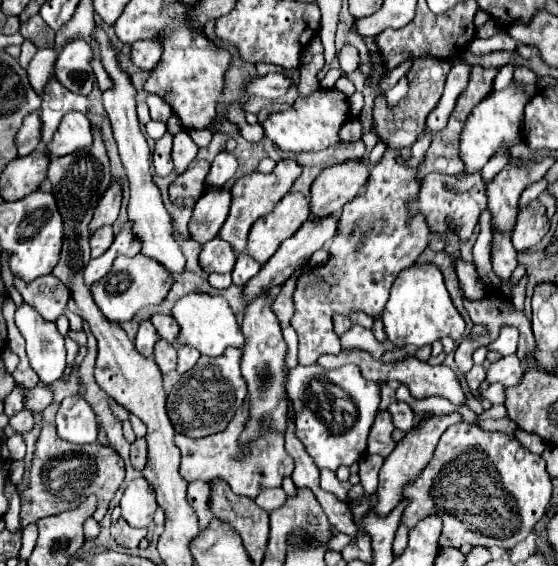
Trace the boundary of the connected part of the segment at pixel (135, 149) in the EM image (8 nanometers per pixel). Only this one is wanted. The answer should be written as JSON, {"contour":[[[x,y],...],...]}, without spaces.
{"contour":[[[96,28],[92,34],[94,40],[98,40],[100,44],[100,52],[102,52],[102,64],[106,68],[106,72],[110,74],[110,78],[114,80],[114,88],[104,92],[104,108],[108,112],[108,118],[112,122],[112,130],[114,130],[114,138],[118,142],[118,150],[120,150],[120,158],[130,182],[130,202],[128,202],[128,218],[134,224],[132,230],[138,236],[138,240],[142,242],[142,254],[156,258],[160,264],[164,264],[168,268],[168,272],[176,274],[184,270],[184,254],[178,248],[178,244],[174,242],[172,236],[172,224],[170,224],[170,214],[166,212],[162,198],[160,198],[160,190],[154,184],[152,178],[152,152],[148,148],[148,142],[140,130],[140,122],[136,116],[136,90],[128,78],[128,74],[124,74],[118,68],[116,62],[116,52],[110,48],[110,40],[106,36],[106,32],[102,28]]]}

